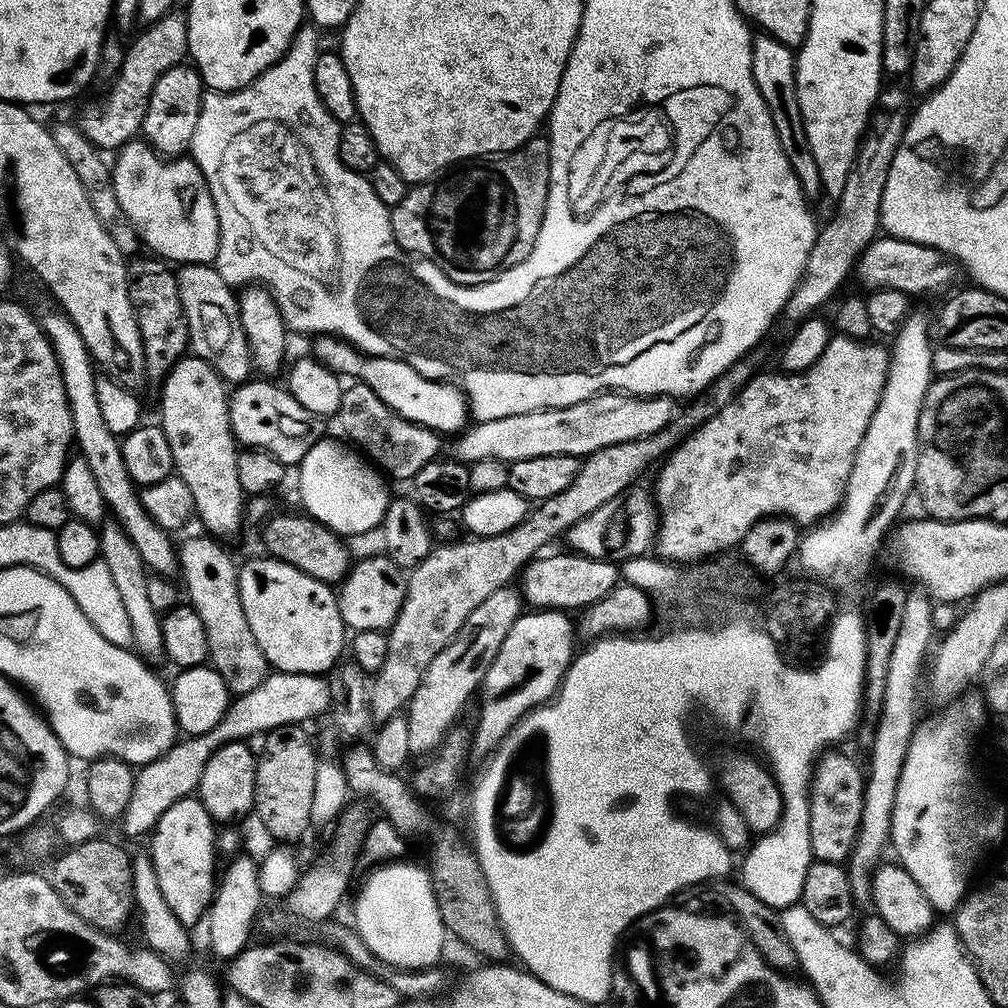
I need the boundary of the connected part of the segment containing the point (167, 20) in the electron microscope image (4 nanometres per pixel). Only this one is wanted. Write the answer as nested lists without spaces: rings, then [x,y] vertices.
[[[171,10],[153,24],[147,25],[143,29],[144,36],[140,36],[136,41],[127,45],[124,61],[120,67],[120,73],[112,79],[106,91],[103,93],[104,101],[97,108],[84,108],[80,112],[78,127],[80,133],[88,139],[96,148],[101,150],[119,150],[124,144],[137,139],[141,135],[140,127],[146,114],[146,106],[150,106],[150,94],[154,94],[154,82],[166,74],[174,66],[185,63],[188,56],[188,21],[185,13],[179,10]]]

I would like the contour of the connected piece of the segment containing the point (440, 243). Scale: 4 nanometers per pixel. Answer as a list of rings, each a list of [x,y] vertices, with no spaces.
[[[537,134],[512,152],[473,158],[449,167],[433,179],[411,185],[406,198],[390,210],[392,238],[401,252],[413,252],[416,258],[432,258],[437,252],[441,256],[441,270],[455,284],[485,284],[498,274],[518,266],[518,262],[525,260],[530,250],[534,250],[549,190],[550,146],[547,135]]]

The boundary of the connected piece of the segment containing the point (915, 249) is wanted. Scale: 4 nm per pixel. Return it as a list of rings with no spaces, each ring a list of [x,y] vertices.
[[[884,234],[871,240],[866,250],[862,250],[862,254],[856,259],[854,280],[857,280],[864,290],[889,288],[902,290],[910,298],[940,295],[943,297],[949,291],[947,288],[955,282],[956,275],[961,275],[961,272],[960,265],[951,256],[936,248]]]

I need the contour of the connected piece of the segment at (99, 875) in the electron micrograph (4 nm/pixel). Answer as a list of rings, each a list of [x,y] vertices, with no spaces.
[[[97,838],[63,849],[65,852],[52,864],[50,879],[58,898],[66,902],[78,918],[109,934],[115,933],[133,915],[132,859],[127,850],[112,840]]]

